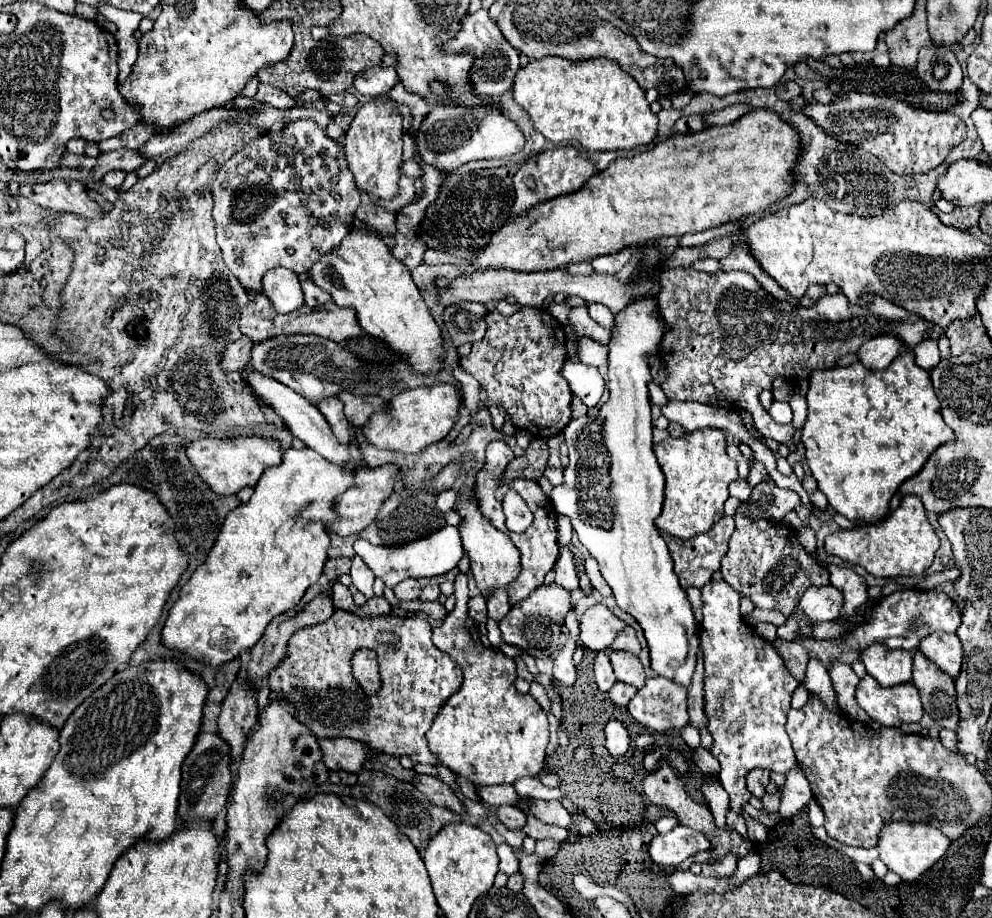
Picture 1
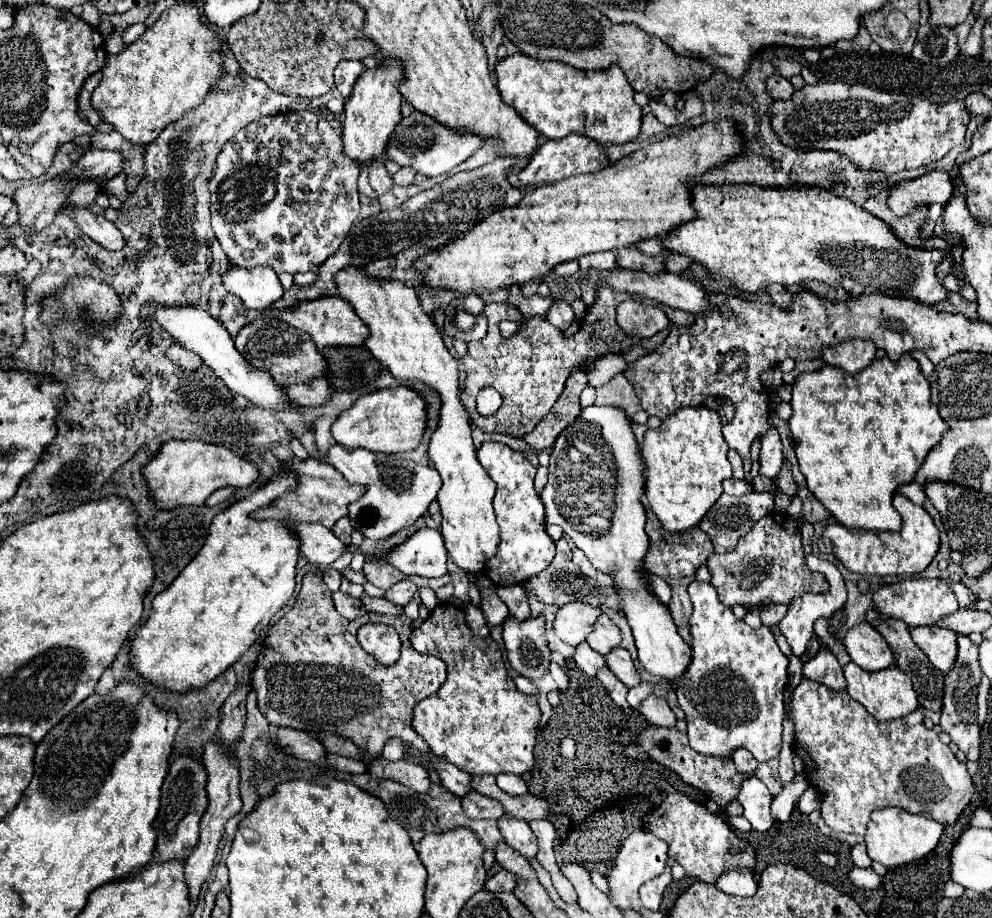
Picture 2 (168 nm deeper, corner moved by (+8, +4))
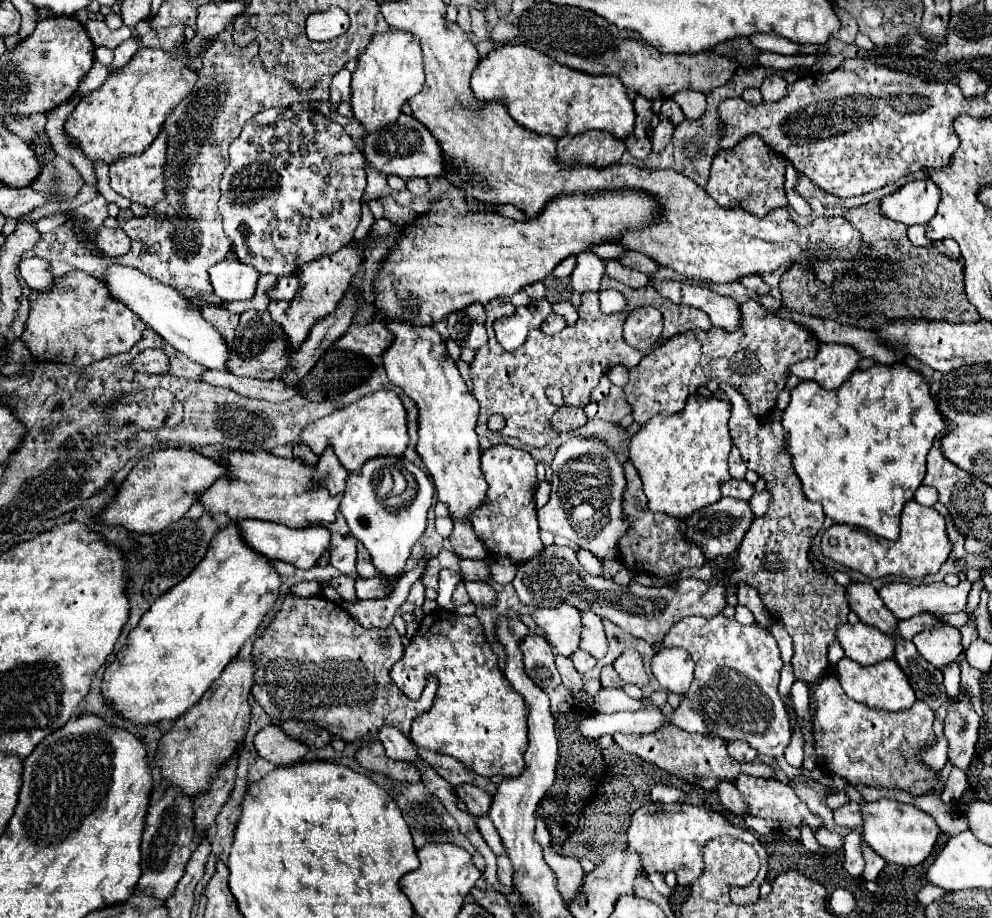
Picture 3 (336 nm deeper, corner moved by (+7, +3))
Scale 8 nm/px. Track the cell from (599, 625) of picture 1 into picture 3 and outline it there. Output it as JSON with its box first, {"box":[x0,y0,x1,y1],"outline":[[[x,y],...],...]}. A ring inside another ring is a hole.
{"box":[532,605,580,657],"outline":[[[570,605],[560,607],[538,607],[532,613],[534,623],[544,631],[548,643],[558,655],[570,657],[578,649],[580,641],[580,611]]]}

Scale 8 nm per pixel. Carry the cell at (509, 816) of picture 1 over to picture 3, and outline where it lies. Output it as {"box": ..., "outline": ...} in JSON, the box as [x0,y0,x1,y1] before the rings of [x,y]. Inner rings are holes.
{"box":[456,785,492,817],"outline":[[[460,785],[460,787],[456,787],[456,795],[460,801],[464,801],[468,805],[468,813],[472,817],[486,815],[492,805],[492,795],[488,795],[484,789],[480,789],[476,785]]]}

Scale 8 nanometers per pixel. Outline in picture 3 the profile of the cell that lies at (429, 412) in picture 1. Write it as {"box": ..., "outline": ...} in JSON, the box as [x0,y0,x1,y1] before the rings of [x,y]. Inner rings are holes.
{"box":[298,391,408,473],"outline":[[[376,391],[340,411],[334,411],[328,417],[306,425],[300,433],[298,443],[310,447],[318,457],[324,453],[326,447],[332,447],[344,469],[348,469],[350,473],[360,473],[364,461],[368,459],[386,455],[400,457],[404,453],[408,445],[406,411],[394,391]]]}

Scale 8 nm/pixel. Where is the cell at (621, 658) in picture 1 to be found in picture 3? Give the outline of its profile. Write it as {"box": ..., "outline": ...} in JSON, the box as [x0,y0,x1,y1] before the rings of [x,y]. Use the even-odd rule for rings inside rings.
{"box":[614,651,648,687],"outline":[[[624,651],[616,661],[614,661],[614,669],[620,675],[620,679],[624,683],[634,683],[638,687],[646,687],[648,685],[648,675],[644,671],[644,663],[642,663],[642,655],[638,651]]]}

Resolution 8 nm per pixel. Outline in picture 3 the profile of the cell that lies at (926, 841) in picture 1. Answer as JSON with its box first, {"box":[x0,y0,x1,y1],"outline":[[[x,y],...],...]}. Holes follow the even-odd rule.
{"box":[860,799,940,867],"outline":[[[878,799],[874,803],[860,801],[860,811],[864,811],[864,839],[866,843],[888,863],[902,865],[902,867],[914,867],[920,865],[934,849],[934,843],[940,835],[940,829],[928,813],[920,811],[914,805],[898,803],[892,799]]]}

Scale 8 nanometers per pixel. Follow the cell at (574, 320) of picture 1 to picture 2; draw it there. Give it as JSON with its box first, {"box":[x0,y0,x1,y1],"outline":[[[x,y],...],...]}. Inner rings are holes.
{"box":[545,300,575,332],"outline":[[[553,300],[551,308],[547,310],[547,316],[545,316],[555,328],[559,328],[561,332],[567,330],[571,326],[571,322],[575,320],[575,312],[571,308],[569,302],[565,300]]]}

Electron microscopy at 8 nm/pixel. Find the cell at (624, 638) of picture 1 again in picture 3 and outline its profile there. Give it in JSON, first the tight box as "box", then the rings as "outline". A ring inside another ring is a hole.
{"box":[580,611,608,659],"outline":[[[582,611],[582,639],[580,649],[588,651],[594,659],[602,659],[608,651],[608,639],[602,619],[592,611]]]}

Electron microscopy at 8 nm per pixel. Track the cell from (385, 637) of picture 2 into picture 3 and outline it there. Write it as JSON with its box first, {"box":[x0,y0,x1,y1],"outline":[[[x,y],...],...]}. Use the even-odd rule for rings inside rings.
{"box":[390,609,528,777],"outline":[[[436,609],[428,613],[410,645],[404,649],[402,661],[396,662],[390,669],[390,675],[394,683],[410,699],[419,699],[421,691],[426,685],[426,679],[432,675],[438,681],[438,693],[432,709],[412,723],[410,739],[426,749],[440,751],[444,755],[456,757],[462,761],[468,769],[472,769],[478,775],[492,777],[492,775],[504,775],[504,777],[518,777],[524,769],[524,753],[528,747],[528,733],[526,733],[526,705],[520,693],[516,693],[510,685],[510,681],[504,677],[504,673],[496,665],[496,653],[486,643],[484,631],[480,621],[470,615],[456,615],[446,609]]]}

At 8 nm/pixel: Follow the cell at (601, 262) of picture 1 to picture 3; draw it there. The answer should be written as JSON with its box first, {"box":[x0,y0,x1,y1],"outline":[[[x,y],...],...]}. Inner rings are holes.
{"box":[570,251,604,295],"outline":[[[582,251],[576,255],[576,269],[570,275],[570,289],[580,295],[588,291],[598,291],[602,277],[604,277],[604,261],[590,251]]]}

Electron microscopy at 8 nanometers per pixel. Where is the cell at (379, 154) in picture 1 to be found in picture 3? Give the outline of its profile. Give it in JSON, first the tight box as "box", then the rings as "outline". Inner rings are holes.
{"box":[352,29,424,133],"outline":[[[388,29],[384,33],[372,35],[368,47],[358,57],[356,71],[352,73],[352,111],[354,117],[366,127],[368,133],[396,121],[402,105],[422,91],[424,85],[424,65],[422,49],[416,35],[398,29]]]}

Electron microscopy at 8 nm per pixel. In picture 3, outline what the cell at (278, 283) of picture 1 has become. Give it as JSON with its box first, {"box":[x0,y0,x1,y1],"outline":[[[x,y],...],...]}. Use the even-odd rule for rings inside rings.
{"box":[208,259,260,301],"outline":[[[230,259],[212,265],[212,269],[208,269],[208,275],[214,293],[222,301],[252,299],[260,277],[260,273],[252,269],[252,265],[244,265],[240,261],[230,261]]]}

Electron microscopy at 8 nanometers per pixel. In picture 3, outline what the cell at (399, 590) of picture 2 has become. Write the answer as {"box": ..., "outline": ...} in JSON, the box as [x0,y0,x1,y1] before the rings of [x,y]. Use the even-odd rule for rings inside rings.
{"box":[356,577,384,599],"outline":[[[372,577],[372,579],[356,579],[356,595],[358,599],[380,599],[384,597],[384,589],[382,589],[382,579],[380,577]]]}

